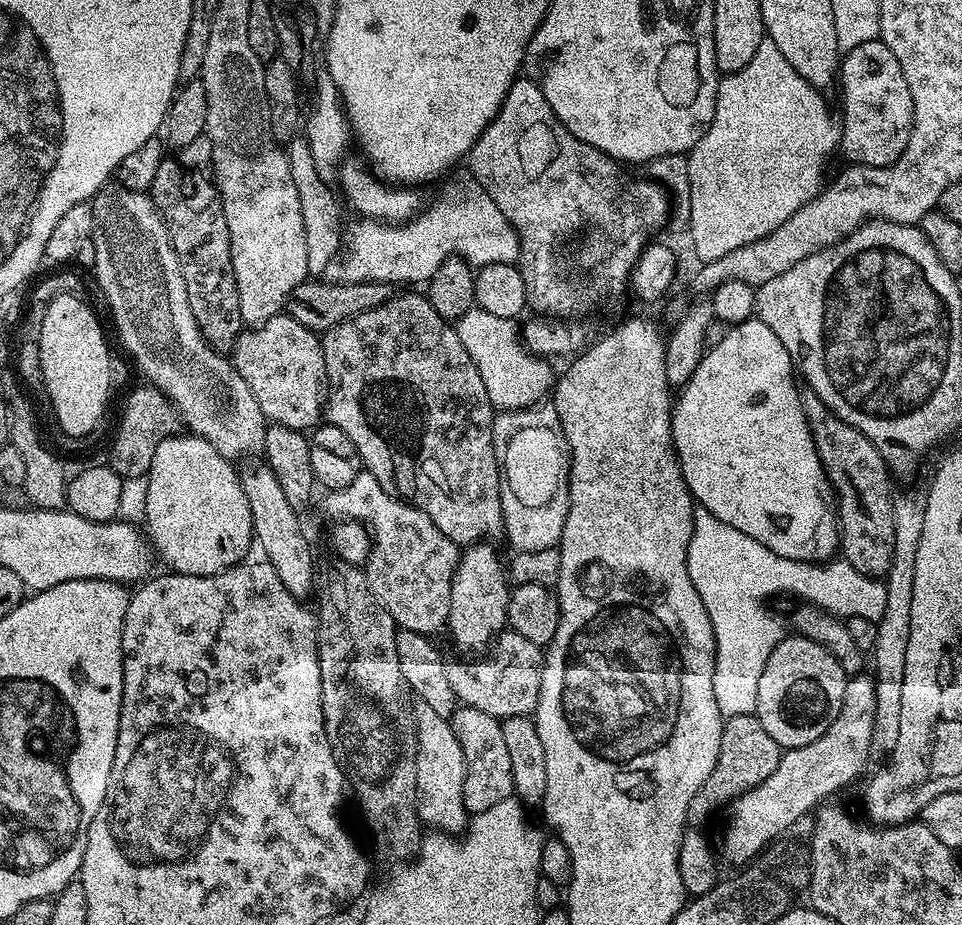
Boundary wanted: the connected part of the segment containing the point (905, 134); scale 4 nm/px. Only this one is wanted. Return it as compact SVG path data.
M871 40L870 42L862 42L862 46L854 46L854 50L843 53L840 61L840 71L838 73L838 88L844 91L844 120L842 116L842 131L840 134L839 147L844 148L844 152L849 156L852 164L869 164L875 168L885 168L890 166L902 154L902 150L908 144L910 138L910 130L912 129L912 115L914 114L914 102L910 98L910 86L906 86L906 77L902 74L902 66L898 66L898 58L894 58L890 46L886 46L883 40Z

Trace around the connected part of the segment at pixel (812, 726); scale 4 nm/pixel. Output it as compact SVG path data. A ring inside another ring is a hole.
M799 634L785 635L778 647L770 654L766 662L766 670L762 670L762 678L758 682L758 700L754 715L766 726L766 734L780 744L781 749L797 748L814 742L814 738L822 738L826 730L830 730L830 722L838 718L838 710L842 710L842 702L846 694L846 682L842 666L818 642L808 640Z

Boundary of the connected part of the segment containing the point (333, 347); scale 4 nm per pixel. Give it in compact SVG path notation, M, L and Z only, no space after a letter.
M408 290L405 296L393 295L391 300L387 300L382 306L374 310L366 310L338 326L328 329L323 333L320 345L324 355L324 378L326 381L326 403L322 413L323 419L329 424L338 426L350 442L354 442L354 450L358 450L363 471L374 474L378 478L378 486L389 490L404 488L408 491L407 499L446 538L450 538L457 546L467 546L469 544L479 544L481 542L496 542L504 536L504 509L506 501L500 497L502 492L502 473L500 470L500 459L496 457L496 447L492 437L492 422L494 419L494 409L490 398L486 394L486 385L482 383L482 374L478 374L478 366L474 366L474 358L466 354L466 346L462 346L462 338L458 338L455 327L449 321L444 320L434 306L430 306L427 295L418 293L416 290Z

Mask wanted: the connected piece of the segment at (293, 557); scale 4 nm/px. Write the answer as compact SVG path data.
M259 463L256 466L239 469L242 490L246 492L246 499L250 502L254 540L258 548L264 551L263 559L270 566L274 566L278 578L282 578L282 586L286 586L290 594L304 598L304 595L312 588L312 548L308 545L308 536L304 533L303 526L300 525L301 513L294 506L290 506L290 502L286 502L286 494L282 491L282 486L278 486L278 478L274 478L274 470L270 470L267 463Z

